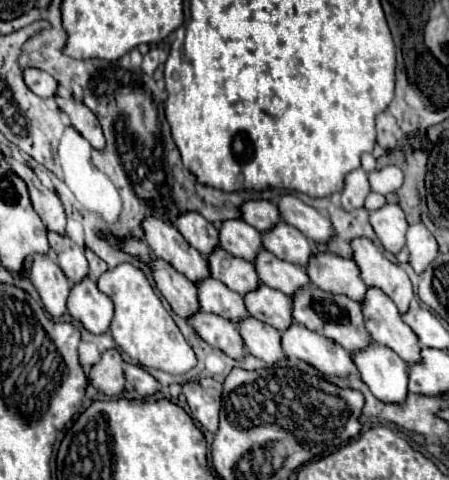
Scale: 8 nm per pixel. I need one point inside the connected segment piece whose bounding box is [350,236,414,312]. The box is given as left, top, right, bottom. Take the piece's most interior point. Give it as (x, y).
(375, 269)

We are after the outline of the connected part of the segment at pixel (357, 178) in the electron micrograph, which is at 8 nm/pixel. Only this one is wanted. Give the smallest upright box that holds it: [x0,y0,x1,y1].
[340,168,370,210]

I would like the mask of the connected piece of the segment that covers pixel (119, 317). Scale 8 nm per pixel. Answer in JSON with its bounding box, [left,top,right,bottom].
[98,264,196,374]

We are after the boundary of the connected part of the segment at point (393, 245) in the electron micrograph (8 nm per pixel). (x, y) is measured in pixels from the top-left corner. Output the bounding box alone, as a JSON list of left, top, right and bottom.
[370,204,408,254]

